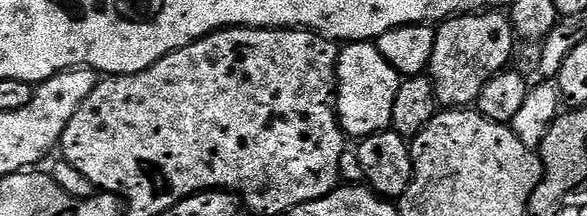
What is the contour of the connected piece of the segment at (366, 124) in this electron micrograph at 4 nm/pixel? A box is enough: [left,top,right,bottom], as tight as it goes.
[336,41,402,140]

